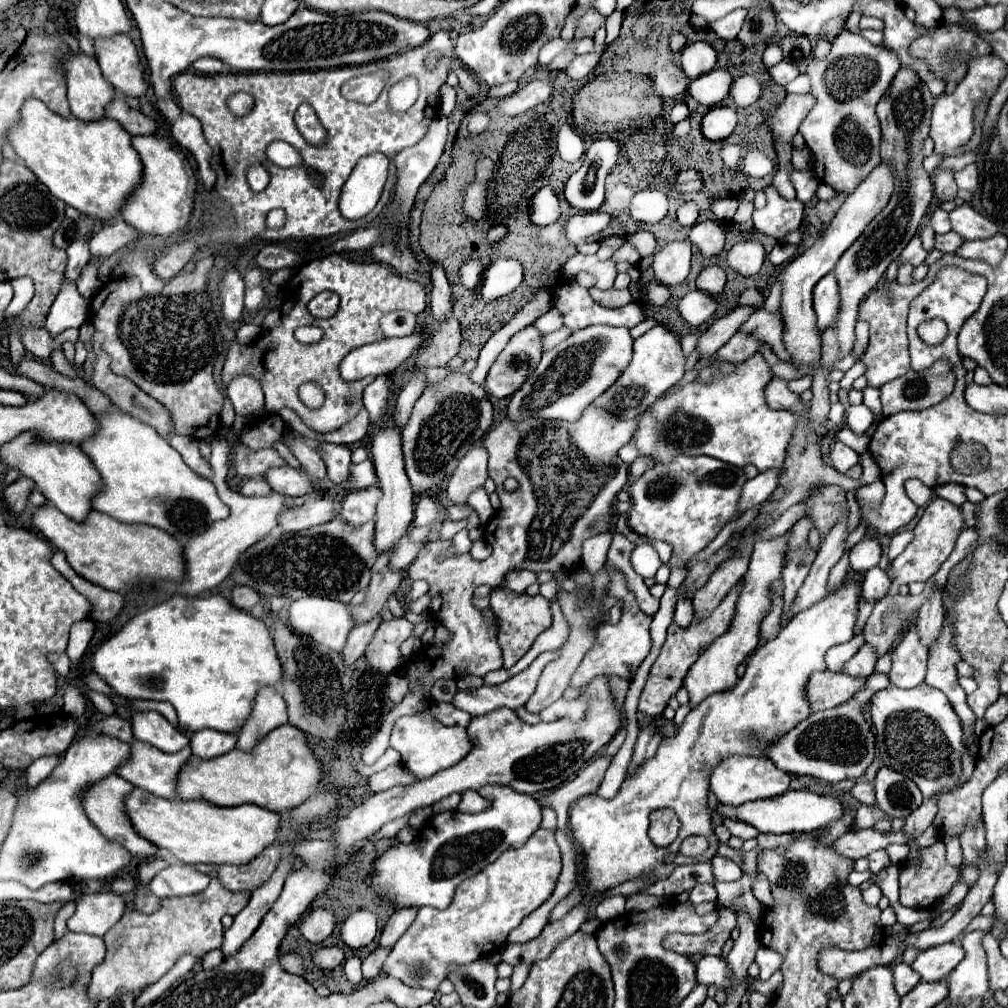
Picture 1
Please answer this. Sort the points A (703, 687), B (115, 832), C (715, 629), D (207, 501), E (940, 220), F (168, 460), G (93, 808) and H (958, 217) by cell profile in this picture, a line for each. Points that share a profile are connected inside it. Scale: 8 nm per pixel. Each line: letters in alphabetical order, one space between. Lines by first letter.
A
B G
C
D F
E
H

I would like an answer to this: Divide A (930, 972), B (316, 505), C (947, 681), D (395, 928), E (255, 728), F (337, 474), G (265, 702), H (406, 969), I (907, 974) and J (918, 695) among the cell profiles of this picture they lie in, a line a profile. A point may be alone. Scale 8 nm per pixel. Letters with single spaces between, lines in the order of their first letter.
A
B
C
D
E G
F
H
I
J

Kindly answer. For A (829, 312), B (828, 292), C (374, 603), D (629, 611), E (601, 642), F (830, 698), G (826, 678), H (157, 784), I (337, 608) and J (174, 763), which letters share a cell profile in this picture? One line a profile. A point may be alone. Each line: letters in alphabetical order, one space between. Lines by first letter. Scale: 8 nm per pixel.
A B
C
D E
F G
H J
I

